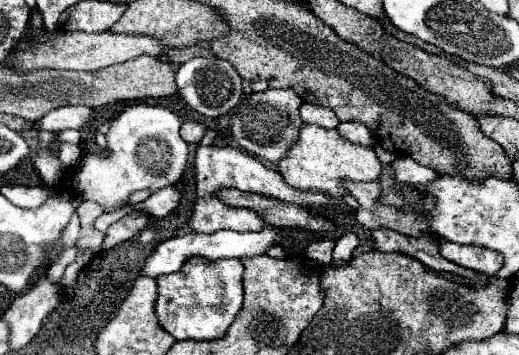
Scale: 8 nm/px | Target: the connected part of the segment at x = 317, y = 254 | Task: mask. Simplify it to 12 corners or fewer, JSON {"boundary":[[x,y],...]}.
{"boundary":[[315,240],[307,258],[329,266],[335,240]]}

